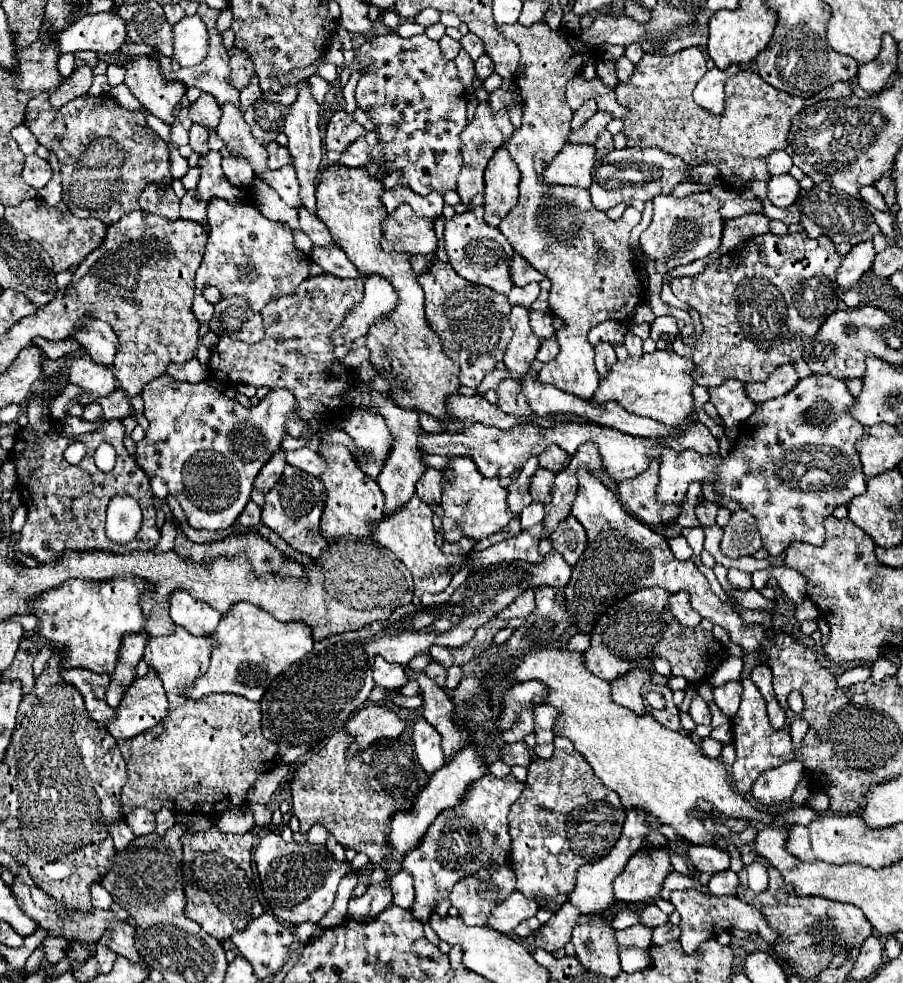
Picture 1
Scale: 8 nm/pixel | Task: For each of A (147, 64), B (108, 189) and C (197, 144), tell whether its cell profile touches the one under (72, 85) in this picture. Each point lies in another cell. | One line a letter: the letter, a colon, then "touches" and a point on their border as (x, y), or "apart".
A: apart
B: touches (64, 103)
C: apart

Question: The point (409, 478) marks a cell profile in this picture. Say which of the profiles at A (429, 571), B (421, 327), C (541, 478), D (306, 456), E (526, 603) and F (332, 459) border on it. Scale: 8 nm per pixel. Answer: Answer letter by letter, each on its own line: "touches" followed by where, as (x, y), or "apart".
A: touches (399, 507)
B: touches (404, 407)
C: apart
D: apart
E: apart
F: touches (382, 496)

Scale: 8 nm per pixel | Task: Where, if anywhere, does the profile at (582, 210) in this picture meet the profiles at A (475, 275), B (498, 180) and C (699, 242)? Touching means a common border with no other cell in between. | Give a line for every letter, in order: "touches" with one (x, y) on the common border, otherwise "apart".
A: touches (507, 239)
B: touches (518, 183)
C: touches (646, 293)

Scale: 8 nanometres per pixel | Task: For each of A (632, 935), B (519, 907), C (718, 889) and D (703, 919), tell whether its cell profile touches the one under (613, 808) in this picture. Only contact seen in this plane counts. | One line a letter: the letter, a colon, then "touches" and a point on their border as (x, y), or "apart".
A: apart
B: touches (525, 894)
C: apart
D: apart

